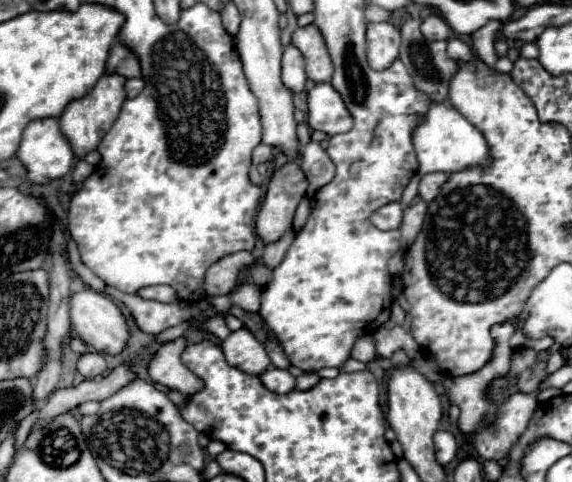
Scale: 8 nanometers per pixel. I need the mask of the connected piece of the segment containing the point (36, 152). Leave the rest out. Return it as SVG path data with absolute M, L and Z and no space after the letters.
M36 119L36 121L32 121L24 129L24 135L22 135L20 147L16 151L16 157L26 167L28 181L36 183L36 185L42 185L42 183L48 183L52 179L64 177L74 165L74 153L70 149L70 143L60 133L58 119Z

